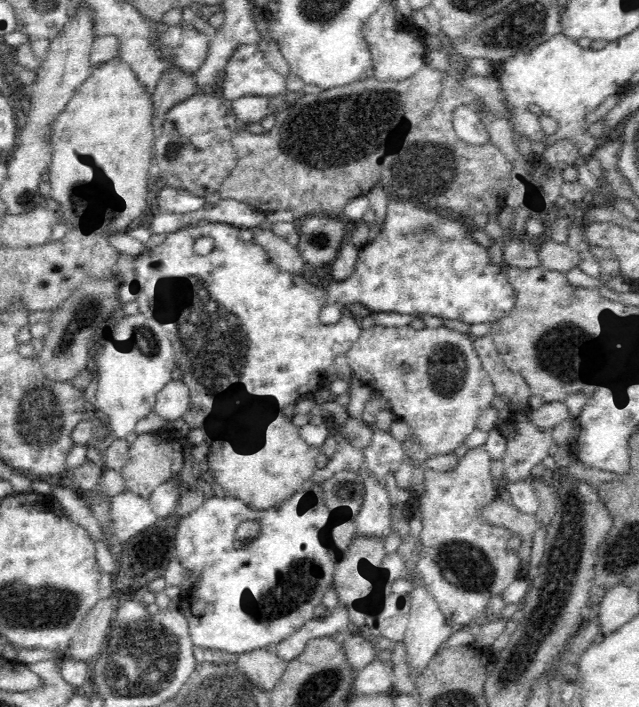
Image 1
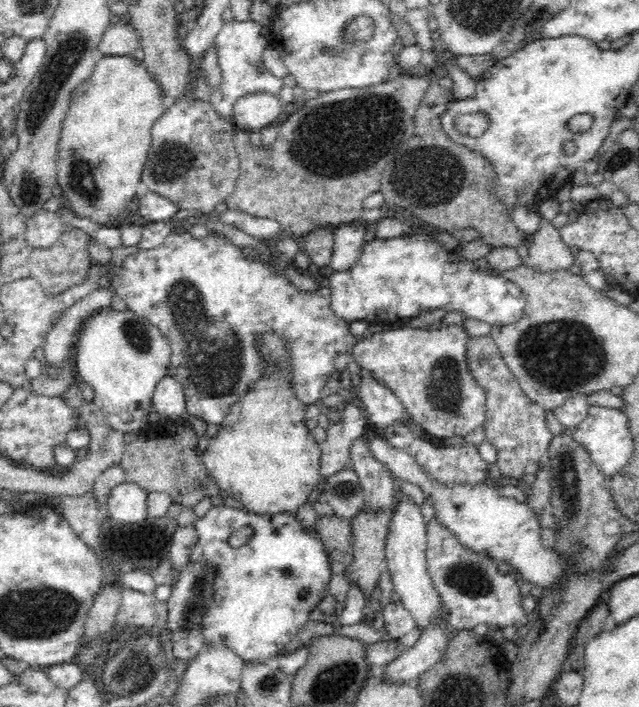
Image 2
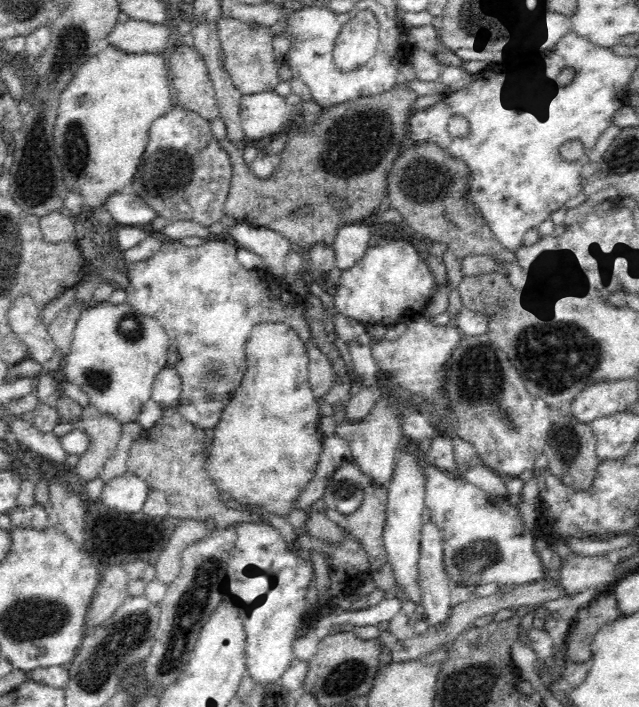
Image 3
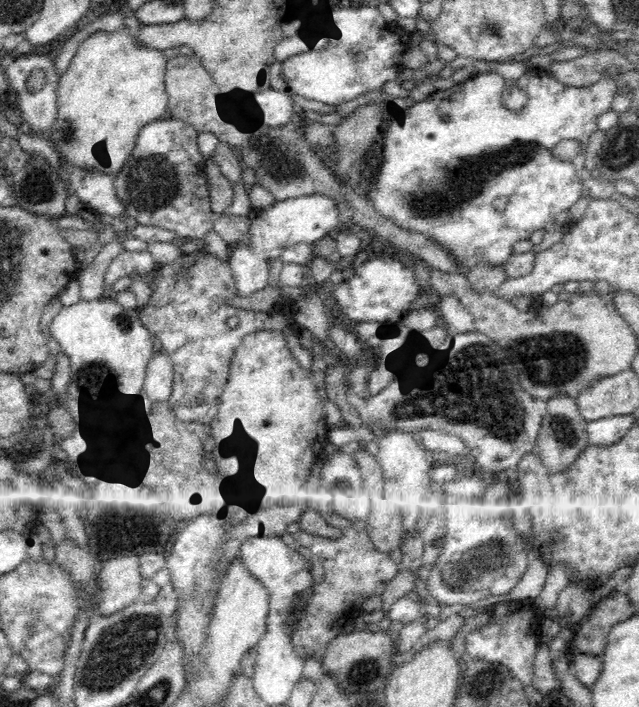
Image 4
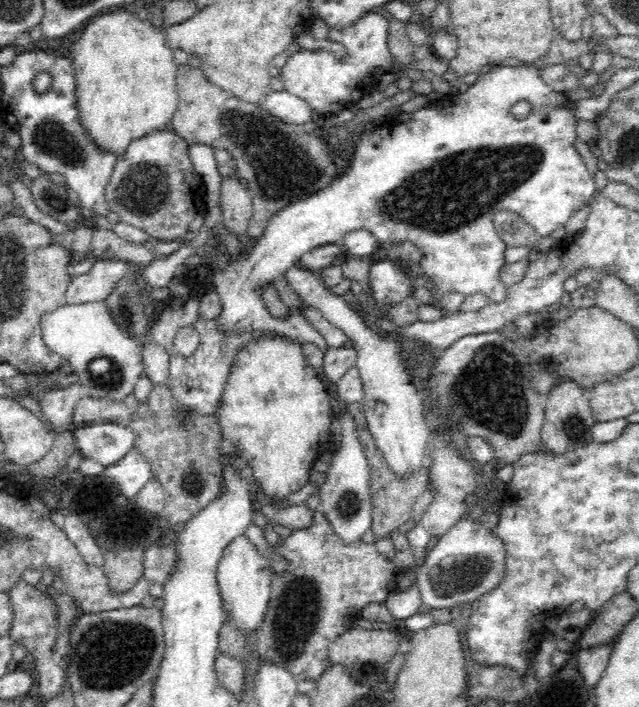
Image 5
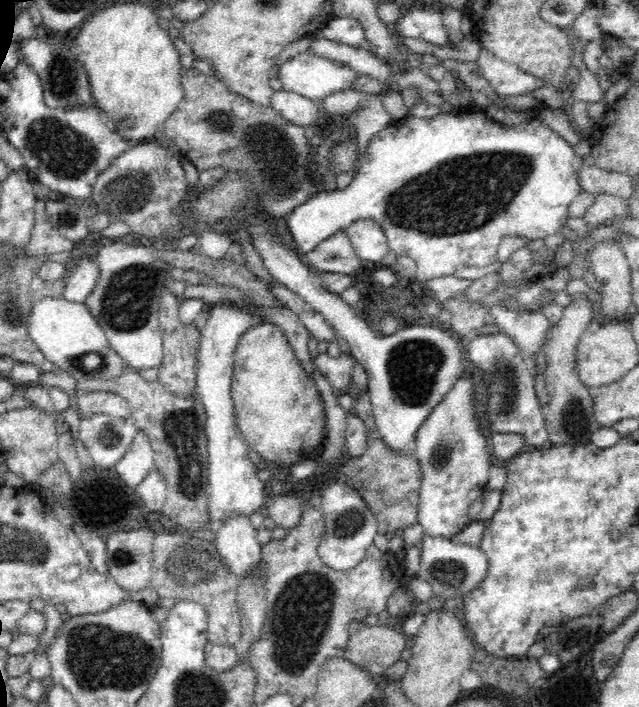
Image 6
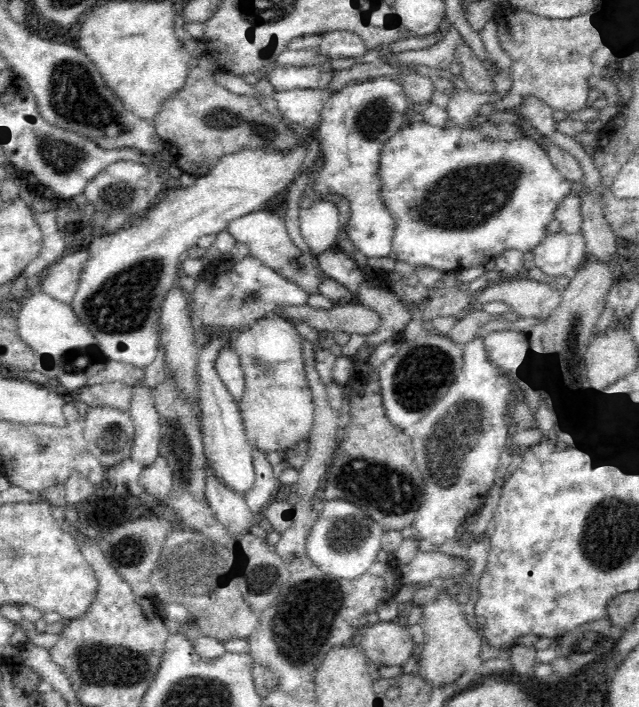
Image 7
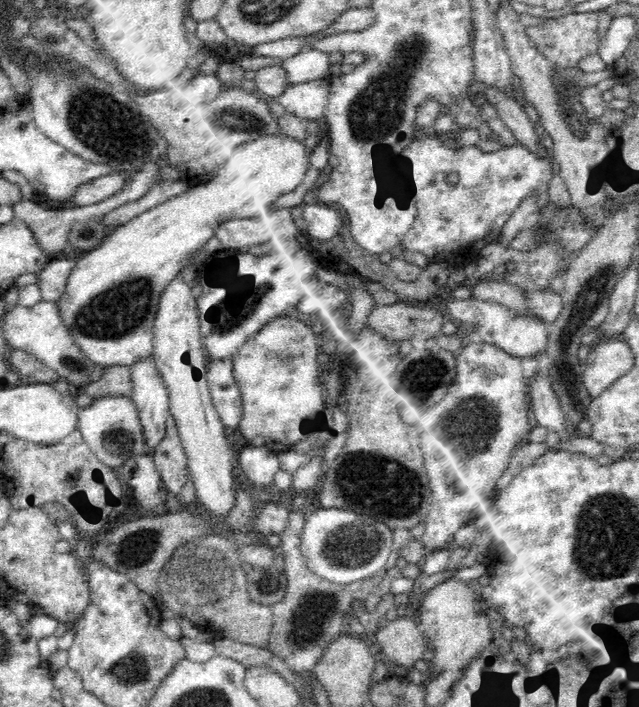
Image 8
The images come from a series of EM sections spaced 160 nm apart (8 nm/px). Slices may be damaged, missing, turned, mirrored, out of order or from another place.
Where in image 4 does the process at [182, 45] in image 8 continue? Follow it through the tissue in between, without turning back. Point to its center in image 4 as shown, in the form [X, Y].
[114, 88]

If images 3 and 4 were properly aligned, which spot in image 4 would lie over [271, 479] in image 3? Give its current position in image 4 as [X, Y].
[266, 480]

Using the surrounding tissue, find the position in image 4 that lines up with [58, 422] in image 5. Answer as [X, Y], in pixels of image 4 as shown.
[53, 422]

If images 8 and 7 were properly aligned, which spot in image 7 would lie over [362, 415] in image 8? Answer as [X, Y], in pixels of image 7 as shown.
[360, 412]

